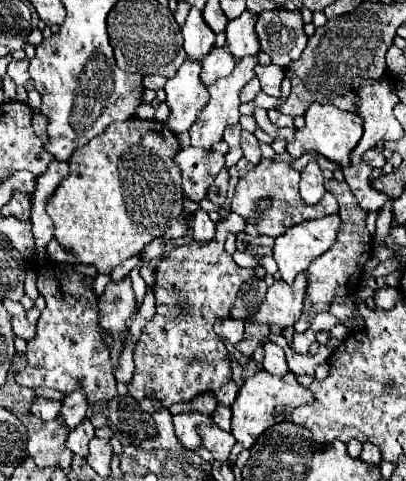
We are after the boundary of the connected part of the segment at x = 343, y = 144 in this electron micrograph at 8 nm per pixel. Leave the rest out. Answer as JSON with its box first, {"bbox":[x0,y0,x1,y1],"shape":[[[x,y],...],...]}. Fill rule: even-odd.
{"bbox":[287,103,363,167],"shape":[[[311,103],[311,107],[305,111],[305,127],[295,133],[295,141],[287,145],[287,151],[291,153],[293,159],[299,159],[305,151],[317,151],[329,161],[347,167],[351,165],[351,151],[357,147],[361,135],[363,135],[363,119],[357,113],[335,109],[335,105]]]}

